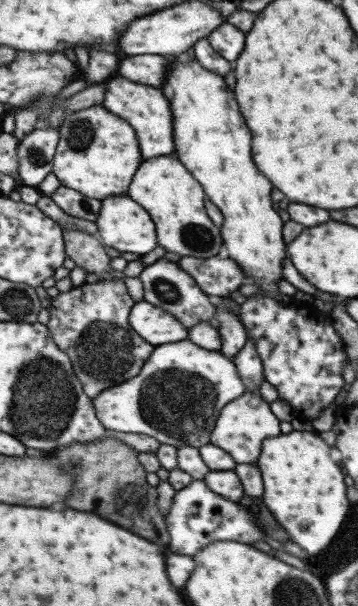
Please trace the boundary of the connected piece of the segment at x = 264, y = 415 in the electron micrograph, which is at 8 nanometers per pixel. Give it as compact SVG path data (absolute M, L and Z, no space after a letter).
M257 389L245 391L222 407L209 432L209 443L223 449L236 464L254 463L258 459L262 439L280 435L279 423L280 420L270 412L269 404L262 399Z

